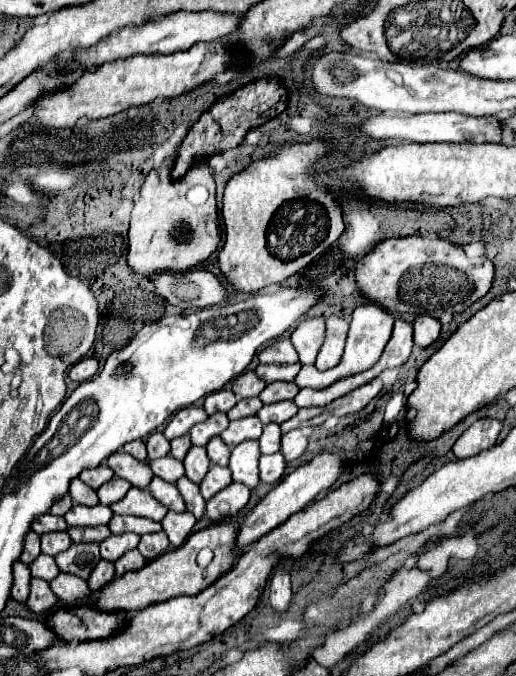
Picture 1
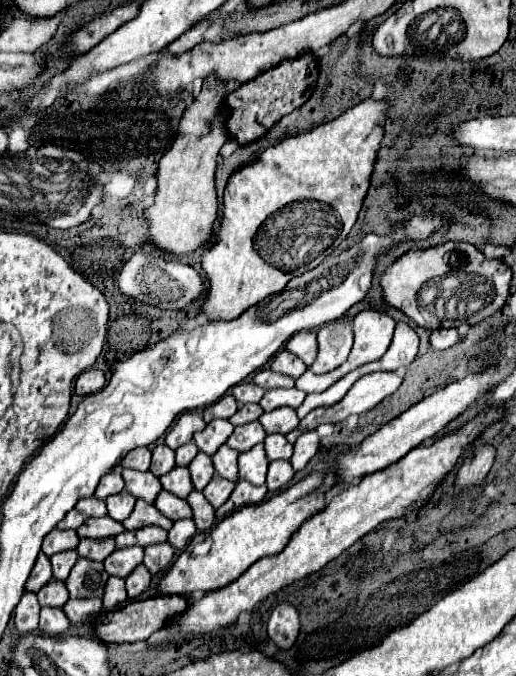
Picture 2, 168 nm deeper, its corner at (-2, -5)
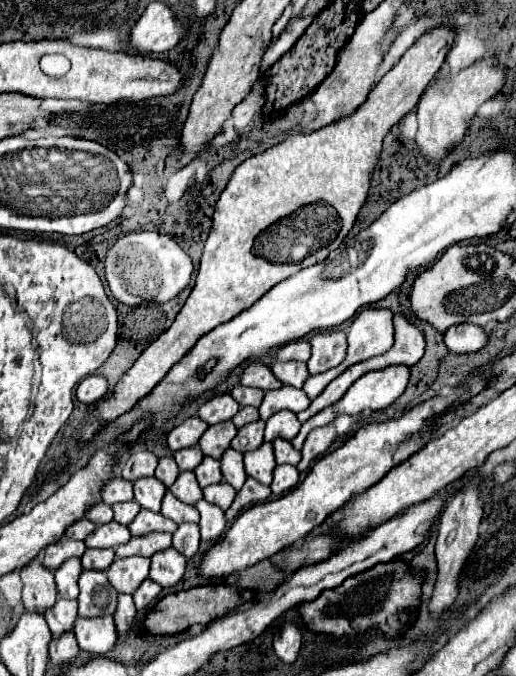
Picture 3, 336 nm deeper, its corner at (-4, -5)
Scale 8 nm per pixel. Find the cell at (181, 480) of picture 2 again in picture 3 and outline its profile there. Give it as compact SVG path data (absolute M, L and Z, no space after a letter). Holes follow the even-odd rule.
M183 471L177 477L177 481L171 487L171 491L173 491L173 495L177 499L181 499L187 505L195 505L195 501L201 501L203 499L203 489L199 487L197 477L195 477L193 471Z

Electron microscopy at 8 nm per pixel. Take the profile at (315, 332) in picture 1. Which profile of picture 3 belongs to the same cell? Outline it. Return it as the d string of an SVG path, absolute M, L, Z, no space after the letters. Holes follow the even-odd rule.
M299 339L299 341L291 341L283 347L277 349L275 353L275 361L291 361L291 359L297 359L297 361L307 361L307 357L311 357L311 347L305 339Z

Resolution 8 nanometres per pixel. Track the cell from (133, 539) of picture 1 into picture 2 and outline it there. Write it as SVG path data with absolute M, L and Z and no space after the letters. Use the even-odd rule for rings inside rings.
M131 545L125 549L115 549L103 563L109 575L125 579L141 561L143 561L143 547Z

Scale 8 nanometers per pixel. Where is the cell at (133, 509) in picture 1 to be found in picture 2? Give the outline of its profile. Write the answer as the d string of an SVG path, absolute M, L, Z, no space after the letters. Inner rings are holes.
M137 501L133 513L123 521L125 529L139 529L145 525L159 525L163 529L171 529L173 521L165 517L155 505L149 505L147 501Z

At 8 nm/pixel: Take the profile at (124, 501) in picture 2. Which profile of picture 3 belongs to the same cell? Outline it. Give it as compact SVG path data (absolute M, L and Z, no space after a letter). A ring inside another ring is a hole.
M127 501L127 503L113 505L113 511L115 511L115 521L117 523L129 525L135 519L135 515L141 511L141 507L139 507L137 501Z

